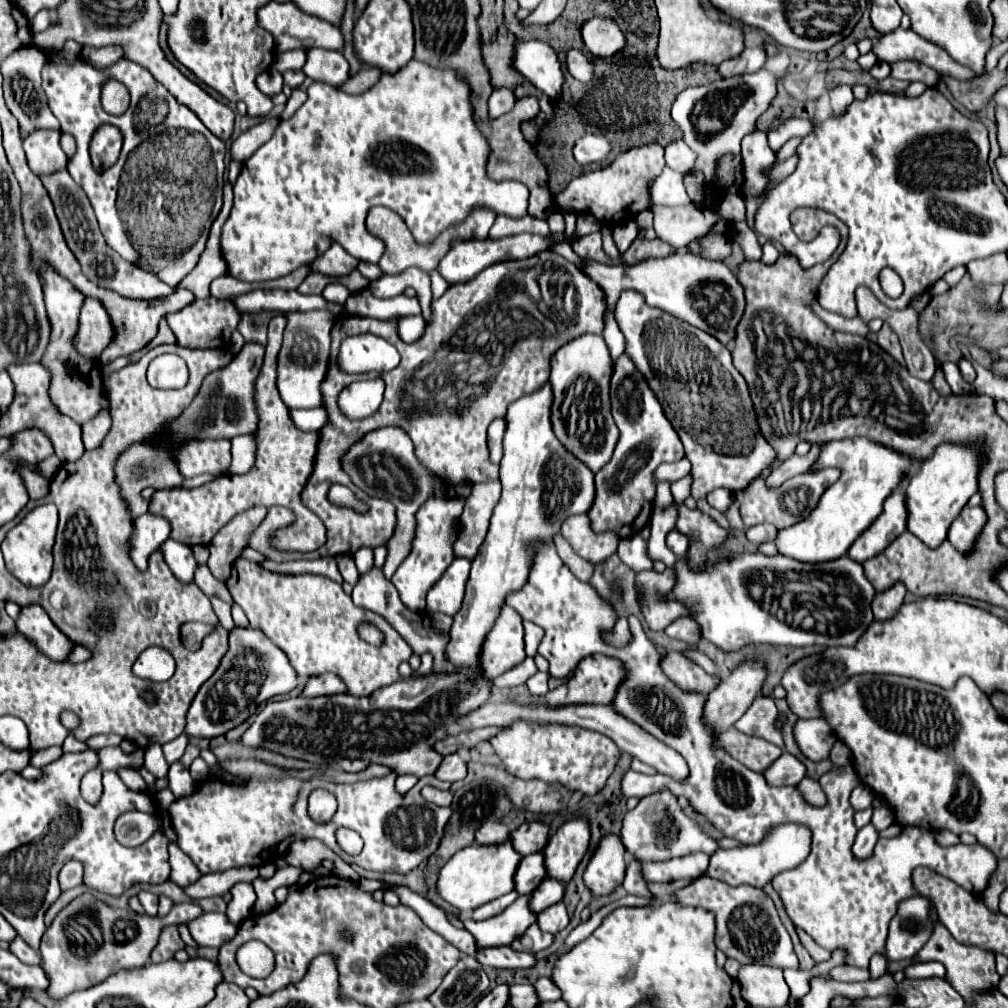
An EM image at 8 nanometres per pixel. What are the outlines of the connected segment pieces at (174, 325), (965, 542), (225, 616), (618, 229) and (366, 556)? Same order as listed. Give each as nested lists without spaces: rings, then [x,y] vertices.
[[[207,297],[207,299],[197,299],[195,303],[191,303],[189,307],[177,313],[167,313],[165,319],[169,329],[177,337],[177,345],[191,347],[191,349],[221,349],[229,345],[231,333],[237,329],[241,321],[241,311],[235,307],[233,301]]]
[[[965,507],[961,515],[951,523],[947,539],[951,545],[955,545],[959,553],[969,555],[971,549],[975,549],[977,537],[985,523],[987,523],[987,513],[983,511],[983,507]]]
[[[211,597],[211,605],[213,611],[215,611],[215,615],[217,615],[217,619],[219,619],[219,625],[225,627],[225,629],[231,629],[233,619],[231,619],[231,607],[229,607],[229,603],[221,601],[219,597]]]
[[[623,221],[623,223],[615,225],[615,229],[613,229],[613,239],[615,239],[615,243],[617,243],[619,253],[625,253],[625,251],[629,249],[629,245],[637,239],[637,235],[639,235],[639,227],[637,227],[635,221],[627,221],[627,223]]]
[[[359,547],[353,557],[355,557],[359,573],[371,571],[371,567],[373,567],[373,549],[371,547]]]

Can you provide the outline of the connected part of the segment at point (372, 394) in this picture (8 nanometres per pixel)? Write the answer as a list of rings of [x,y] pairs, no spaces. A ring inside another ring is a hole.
[[[359,381],[351,383],[347,389],[339,395],[339,407],[341,411],[351,419],[363,419],[373,415],[383,399],[383,381]]]

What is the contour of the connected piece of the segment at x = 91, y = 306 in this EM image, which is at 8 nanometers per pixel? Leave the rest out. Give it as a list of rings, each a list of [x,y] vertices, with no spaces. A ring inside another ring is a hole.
[[[87,297],[79,317],[79,337],[75,337],[79,353],[99,359],[99,355],[113,341],[113,337],[115,337],[115,327],[103,303],[99,299]]]

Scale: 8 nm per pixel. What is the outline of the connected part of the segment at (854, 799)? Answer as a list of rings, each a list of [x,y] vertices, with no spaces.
[[[859,785],[859,787],[853,789],[853,793],[851,793],[851,805],[853,805],[857,811],[869,809],[869,807],[871,807],[871,801],[873,801],[873,793],[871,793],[867,787]]]

